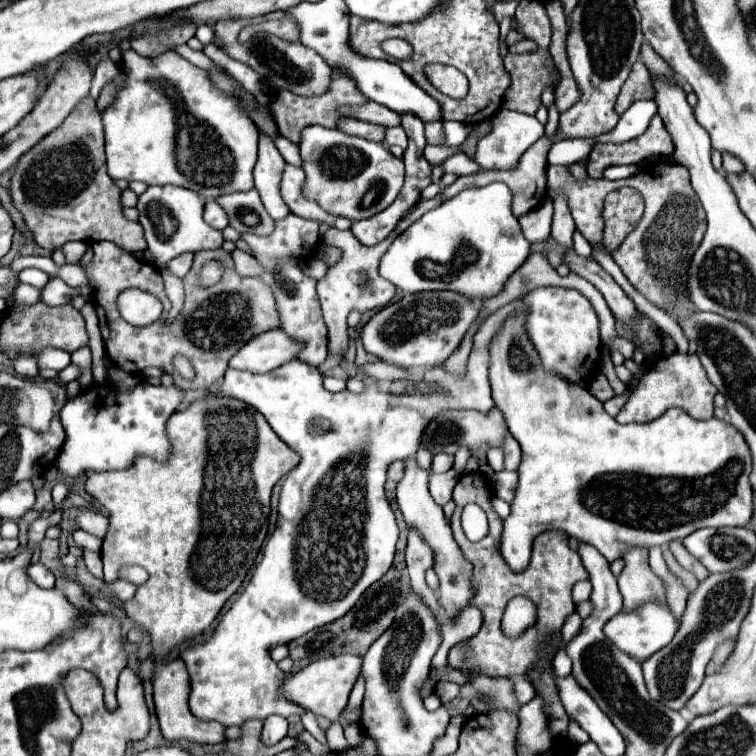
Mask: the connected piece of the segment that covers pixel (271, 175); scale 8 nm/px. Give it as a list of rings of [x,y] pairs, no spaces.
[[[259,133],[259,161],[253,171],[255,189],[259,191],[261,201],[273,219],[285,217],[289,213],[279,193],[279,177],[283,175],[283,165],[285,161],[277,151],[275,143],[271,141],[271,137],[265,133]]]

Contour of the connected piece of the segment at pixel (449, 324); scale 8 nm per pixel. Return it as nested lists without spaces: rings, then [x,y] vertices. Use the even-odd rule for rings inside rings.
[[[423,291],[405,295],[401,301],[383,307],[361,329],[365,351],[379,355],[381,361],[403,369],[429,369],[443,361],[459,347],[465,331],[477,319],[479,309],[473,301],[447,291]]]

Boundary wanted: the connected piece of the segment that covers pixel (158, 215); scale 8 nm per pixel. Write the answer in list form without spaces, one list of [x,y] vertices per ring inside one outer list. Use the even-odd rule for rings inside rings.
[[[153,185],[149,187],[137,201],[139,223],[145,231],[147,249],[155,259],[155,265],[167,265],[173,257],[181,253],[195,253],[203,249],[219,249],[223,243],[223,235],[217,229],[211,229],[203,221],[203,201],[191,189],[175,187],[175,185]]]

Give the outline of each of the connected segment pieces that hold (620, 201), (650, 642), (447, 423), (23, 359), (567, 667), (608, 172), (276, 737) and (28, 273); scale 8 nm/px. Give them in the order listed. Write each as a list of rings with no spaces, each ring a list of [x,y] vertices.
[[[621,187],[607,195],[603,207],[603,245],[613,253],[643,217],[643,197],[637,189]]]
[[[643,605],[643,609],[637,609],[635,613],[617,613],[603,627],[605,635],[613,641],[613,645],[617,645],[617,649],[621,649],[623,653],[627,653],[629,657],[633,657],[641,663],[645,659],[649,659],[653,653],[657,653],[659,649],[663,649],[665,645],[669,645],[673,635],[677,633],[677,629],[679,629],[679,625],[667,605]]]
[[[497,407],[491,413],[479,413],[471,409],[445,409],[425,427],[421,447],[427,447],[433,455],[437,453],[453,455],[461,445],[467,445],[469,449],[479,447],[479,463],[485,463],[485,451],[489,447],[499,447],[499,441],[503,441],[503,433],[507,433],[507,427],[503,413]]]
[[[17,355],[15,359],[9,359],[9,361],[11,361],[11,367],[15,369],[17,375],[23,375],[29,379],[39,377],[39,367],[35,365],[35,359],[31,355]]]
[[[561,649],[555,657],[555,675],[557,677],[565,677],[571,675],[571,659],[567,657],[567,653]]]
[[[611,165],[611,167],[607,167],[605,171],[603,171],[603,177],[605,179],[623,179],[623,177],[627,177],[627,175],[635,175],[635,173],[639,173],[639,167],[637,165]]]
[[[271,715],[265,719],[265,727],[261,733],[261,741],[265,745],[275,745],[287,737],[287,719],[279,715]]]
[[[23,269],[19,273],[19,281],[27,283],[27,285],[33,285],[37,289],[43,289],[47,285],[47,281],[49,281],[49,275],[45,271],[41,271],[41,269]]]

